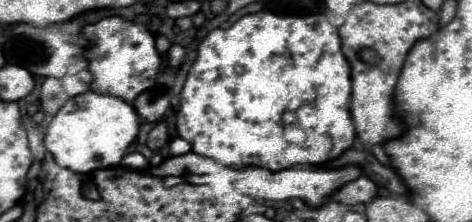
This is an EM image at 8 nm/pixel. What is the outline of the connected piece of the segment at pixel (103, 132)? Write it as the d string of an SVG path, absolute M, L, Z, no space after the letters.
M89 90L67 100L67 104L53 116L43 142L59 166L87 174L97 168L117 166L137 134L139 116L129 102Z

